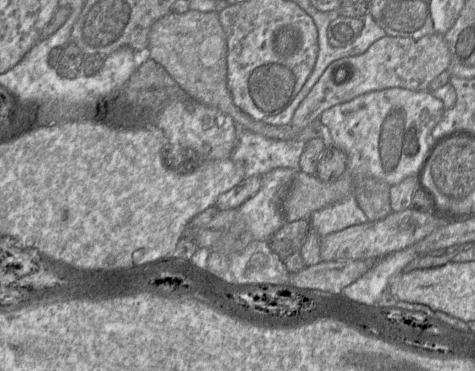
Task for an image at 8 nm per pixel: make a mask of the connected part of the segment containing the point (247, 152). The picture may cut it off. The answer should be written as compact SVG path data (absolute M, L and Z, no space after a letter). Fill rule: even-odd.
M240 130L237 145L230 158L240 163L244 169L245 178L262 176L276 168L289 168L299 171L300 157L305 149L301 141L274 140L250 131Z

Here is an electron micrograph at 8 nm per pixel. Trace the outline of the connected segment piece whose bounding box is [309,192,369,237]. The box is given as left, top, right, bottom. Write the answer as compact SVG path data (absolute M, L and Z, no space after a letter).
M352 192L341 200L314 211L309 217L311 230L320 237L368 221Z

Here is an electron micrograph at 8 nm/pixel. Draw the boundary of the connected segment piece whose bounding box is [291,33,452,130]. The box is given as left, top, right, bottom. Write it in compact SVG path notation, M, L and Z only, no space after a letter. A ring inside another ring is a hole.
M438 33L419 39L386 35L363 53L333 61L296 109L291 125L302 130L318 121L327 109L348 102L362 94L387 88L427 91L430 82L451 65L444 36Z

